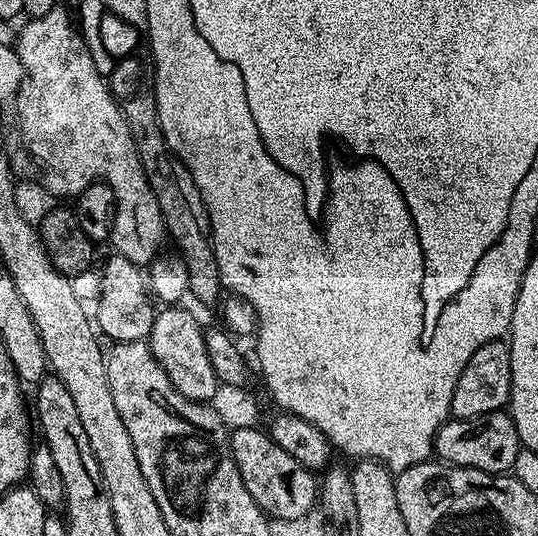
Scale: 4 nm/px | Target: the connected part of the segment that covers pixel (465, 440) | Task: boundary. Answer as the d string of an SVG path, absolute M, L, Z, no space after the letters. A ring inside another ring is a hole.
M500 410L475 419L447 419L436 433L433 454L451 467L471 467L490 475L501 475L513 468L519 450L516 425L509 413Z

